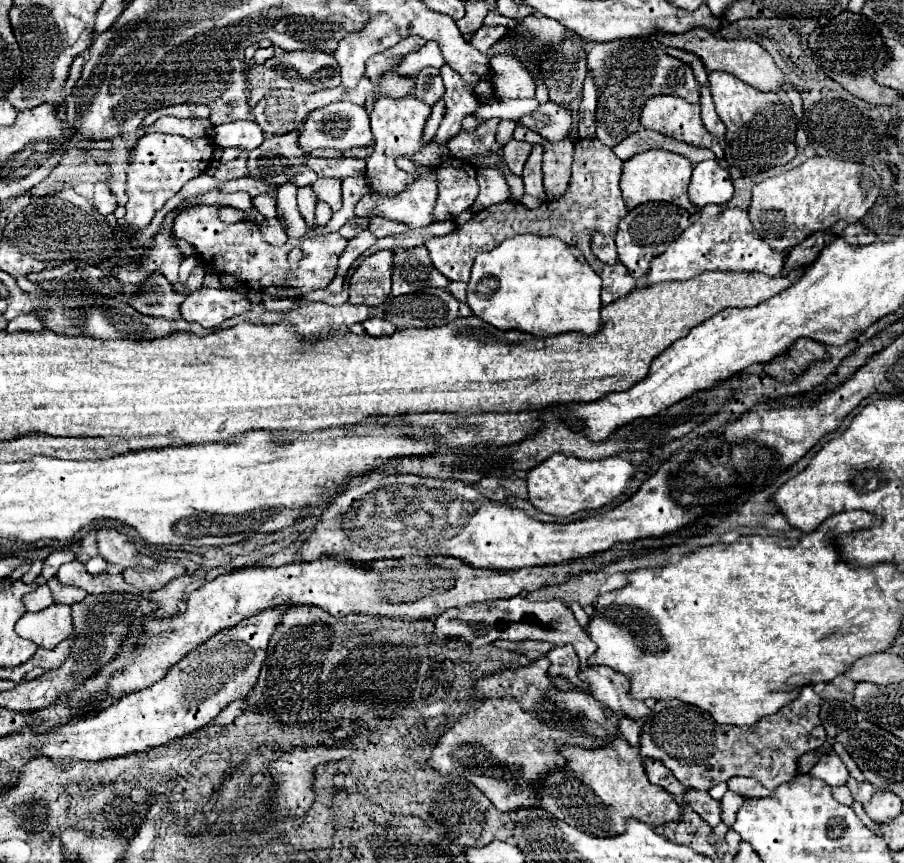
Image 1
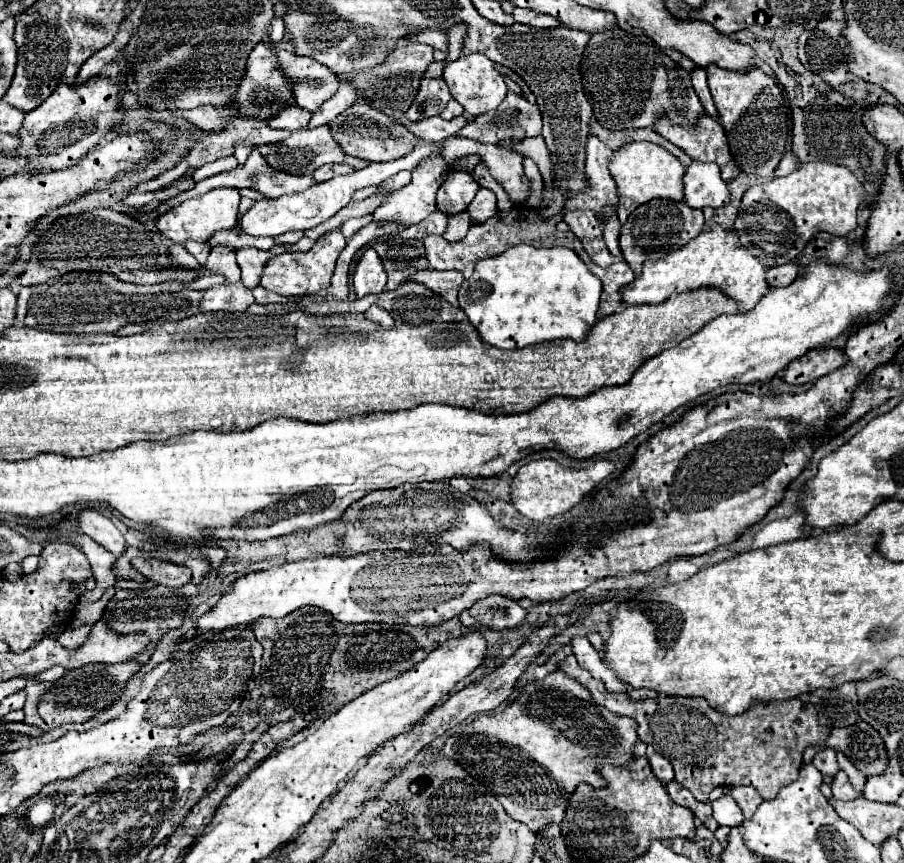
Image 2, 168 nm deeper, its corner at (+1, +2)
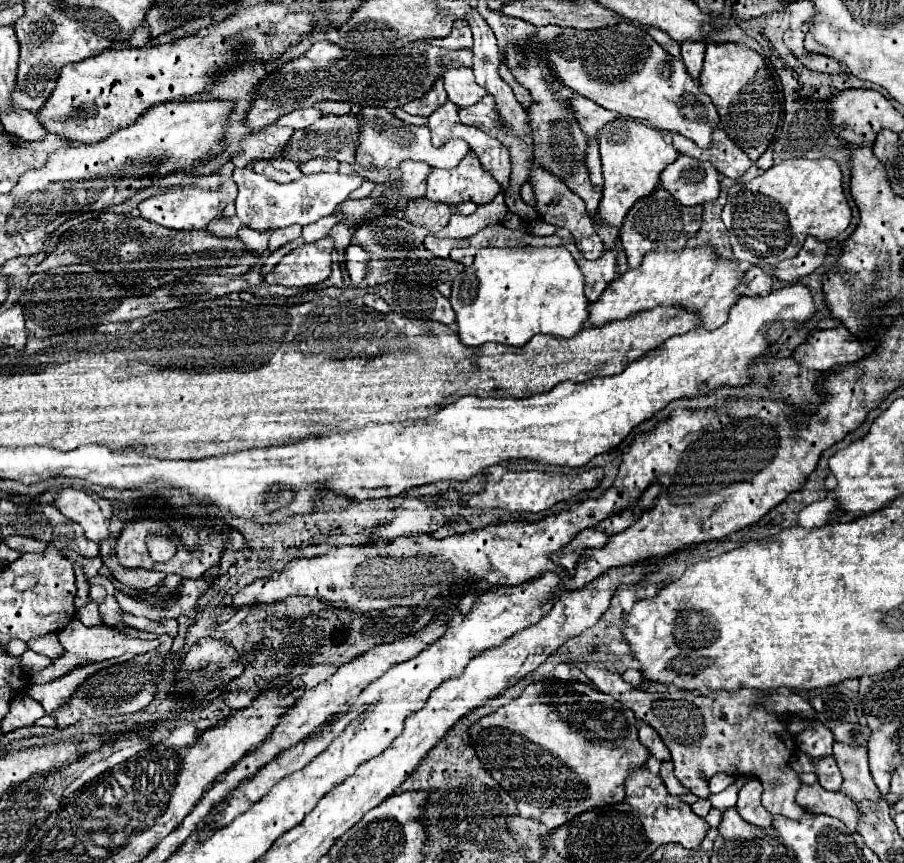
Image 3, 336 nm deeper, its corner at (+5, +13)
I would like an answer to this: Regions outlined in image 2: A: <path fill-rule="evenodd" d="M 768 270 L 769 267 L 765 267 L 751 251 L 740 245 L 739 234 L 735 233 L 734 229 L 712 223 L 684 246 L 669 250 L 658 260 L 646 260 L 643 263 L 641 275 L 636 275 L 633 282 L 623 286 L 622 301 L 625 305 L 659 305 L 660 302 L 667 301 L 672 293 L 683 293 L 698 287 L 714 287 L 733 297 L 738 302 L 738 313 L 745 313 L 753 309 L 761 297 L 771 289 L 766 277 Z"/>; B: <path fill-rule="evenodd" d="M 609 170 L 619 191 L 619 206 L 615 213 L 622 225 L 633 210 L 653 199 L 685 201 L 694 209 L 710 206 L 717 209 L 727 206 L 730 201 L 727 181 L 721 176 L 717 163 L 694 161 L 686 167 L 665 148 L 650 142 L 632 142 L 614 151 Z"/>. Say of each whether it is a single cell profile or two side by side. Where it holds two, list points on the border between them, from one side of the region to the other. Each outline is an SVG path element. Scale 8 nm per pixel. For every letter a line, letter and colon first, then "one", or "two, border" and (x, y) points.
A: one
B: two, border (686, 167), (682, 177), (684, 200)

